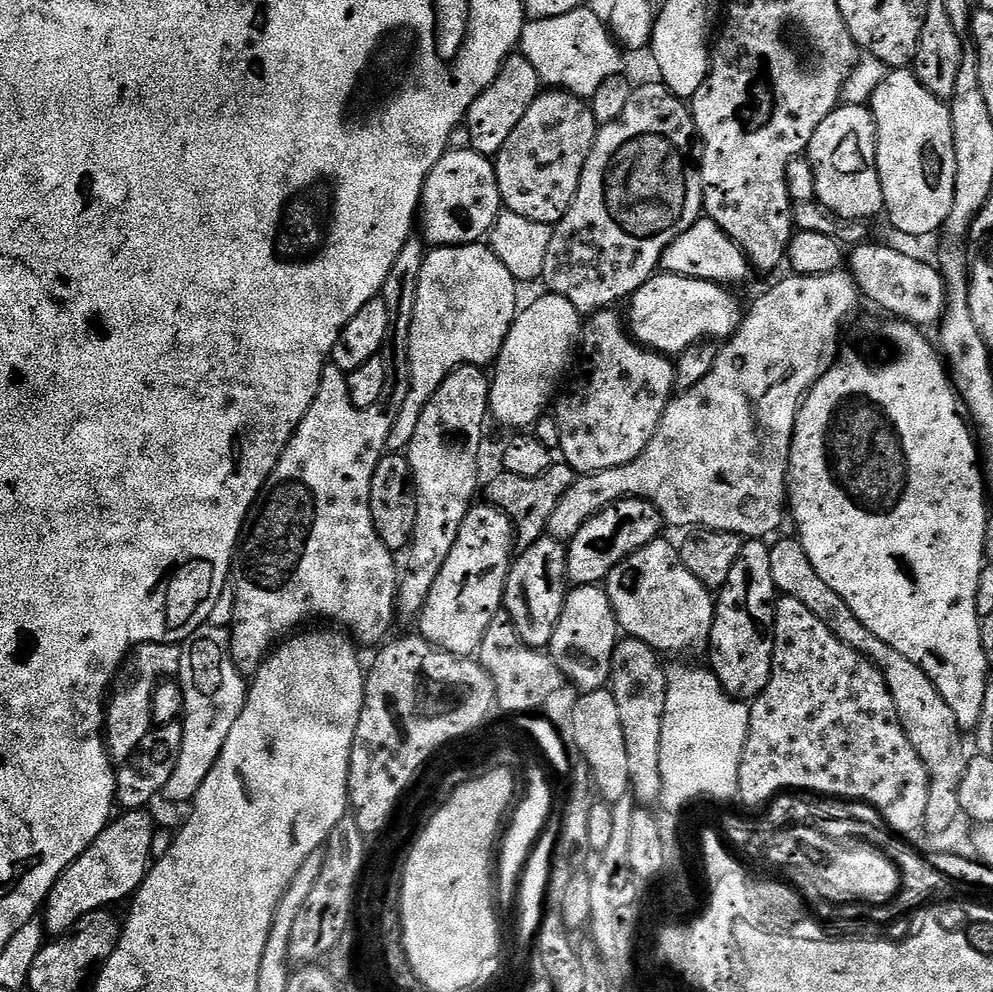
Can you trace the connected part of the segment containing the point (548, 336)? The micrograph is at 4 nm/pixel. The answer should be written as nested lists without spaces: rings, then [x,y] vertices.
[[[555,294],[543,295],[517,311],[506,342],[494,361],[496,376],[494,372],[488,395],[490,416],[508,428],[516,428],[512,430],[531,429],[549,411],[558,396],[556,387],[563,382],[568,367],[569,372],[573,367],[582,340],[582,314],[574,302],[566,302],[566,298]]]

